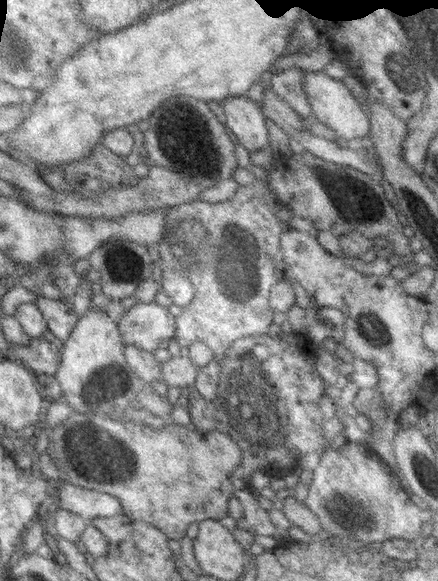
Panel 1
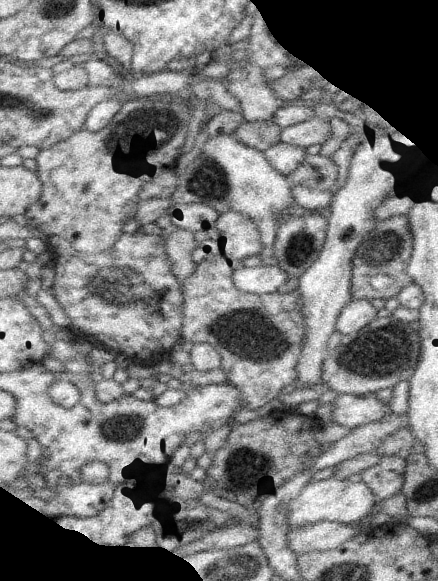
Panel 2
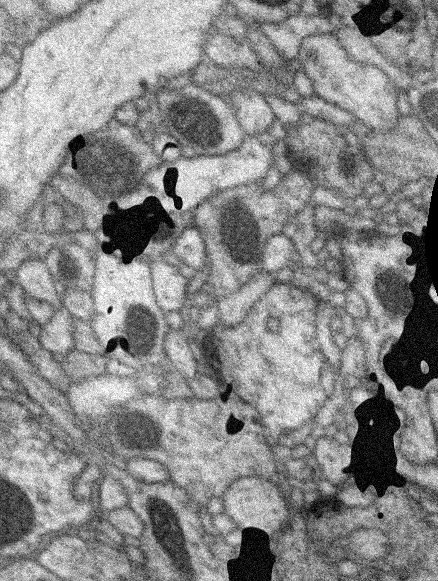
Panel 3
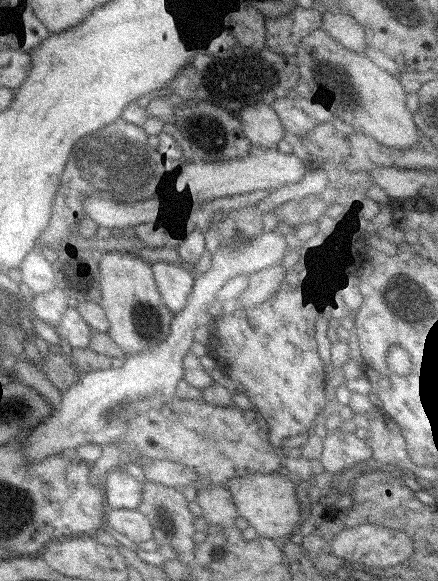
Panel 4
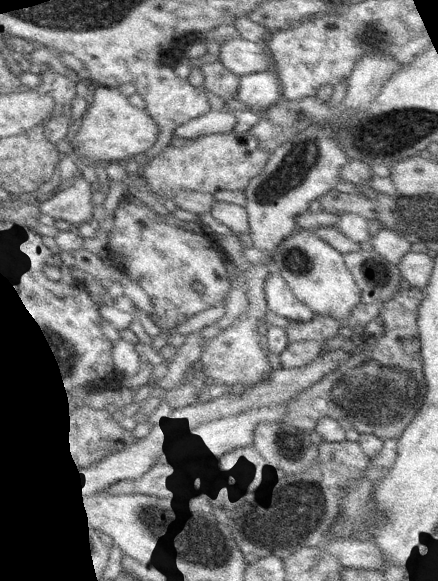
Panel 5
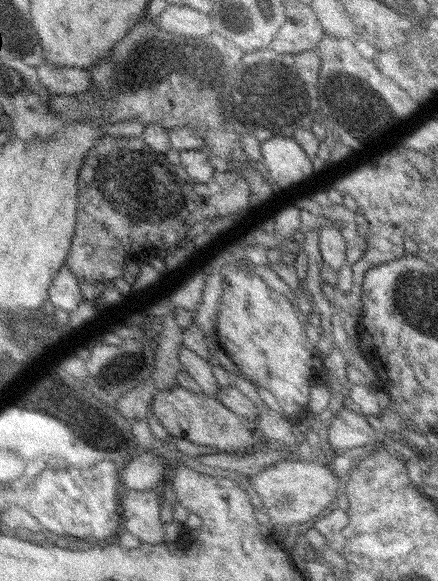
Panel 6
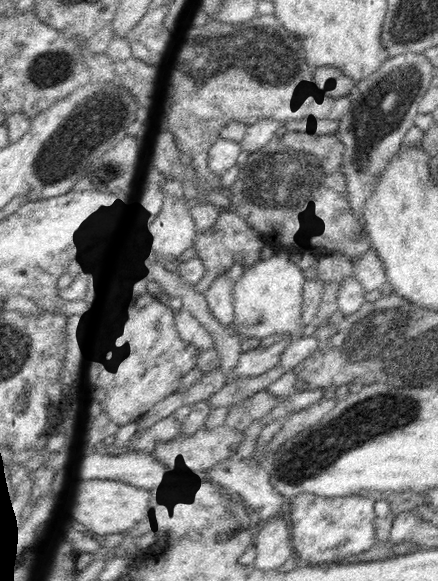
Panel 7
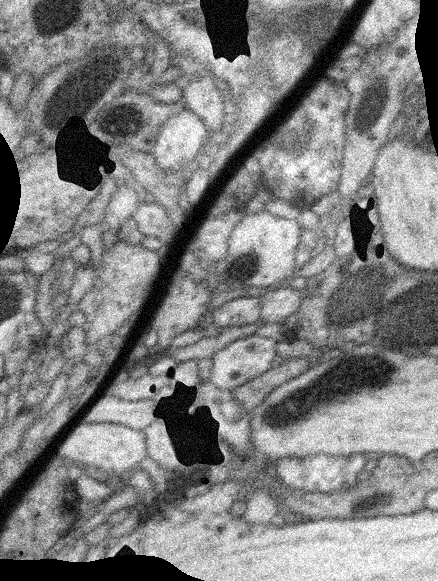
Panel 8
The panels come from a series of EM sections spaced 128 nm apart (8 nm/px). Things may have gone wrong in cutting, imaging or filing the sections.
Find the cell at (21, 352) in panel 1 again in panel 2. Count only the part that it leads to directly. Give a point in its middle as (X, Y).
(260, 136)

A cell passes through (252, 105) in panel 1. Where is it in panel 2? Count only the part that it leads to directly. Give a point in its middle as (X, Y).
(348, 410)

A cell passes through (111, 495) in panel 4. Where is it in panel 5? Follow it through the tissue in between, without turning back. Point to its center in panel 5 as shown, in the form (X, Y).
(260, 89)

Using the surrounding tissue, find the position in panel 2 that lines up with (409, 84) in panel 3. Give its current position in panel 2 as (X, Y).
(276, 557)

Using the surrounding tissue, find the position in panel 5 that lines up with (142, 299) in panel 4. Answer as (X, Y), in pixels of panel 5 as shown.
(313, 274)

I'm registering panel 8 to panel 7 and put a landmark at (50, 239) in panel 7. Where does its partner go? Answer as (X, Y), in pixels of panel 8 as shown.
(63, 188)

